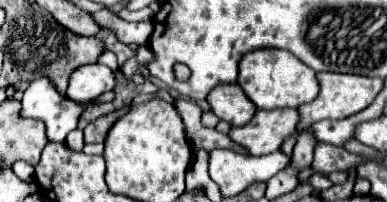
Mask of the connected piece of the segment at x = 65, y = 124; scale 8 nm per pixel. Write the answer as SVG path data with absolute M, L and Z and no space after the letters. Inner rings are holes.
M48 78L34 80L20 104L20 116L42 120L46 128L60 128L60 142L64 142L66 134L76 128L82 114L82 104L60 96Z

